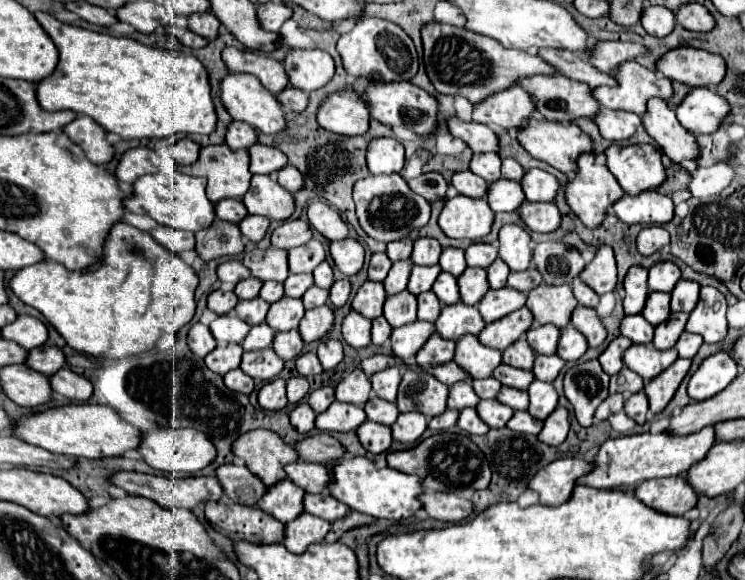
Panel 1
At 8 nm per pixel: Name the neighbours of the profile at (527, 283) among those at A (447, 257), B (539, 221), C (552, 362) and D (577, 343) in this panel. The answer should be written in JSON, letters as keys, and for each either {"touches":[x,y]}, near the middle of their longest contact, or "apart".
{"A":"apart","B":"apart","C":"apart","D":"apart"}

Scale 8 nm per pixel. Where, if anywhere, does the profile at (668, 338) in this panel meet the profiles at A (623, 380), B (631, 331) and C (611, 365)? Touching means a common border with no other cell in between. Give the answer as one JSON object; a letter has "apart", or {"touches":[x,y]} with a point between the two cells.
{"A":"apart","B":{"touches":[653,333]},"C":"apart"}

